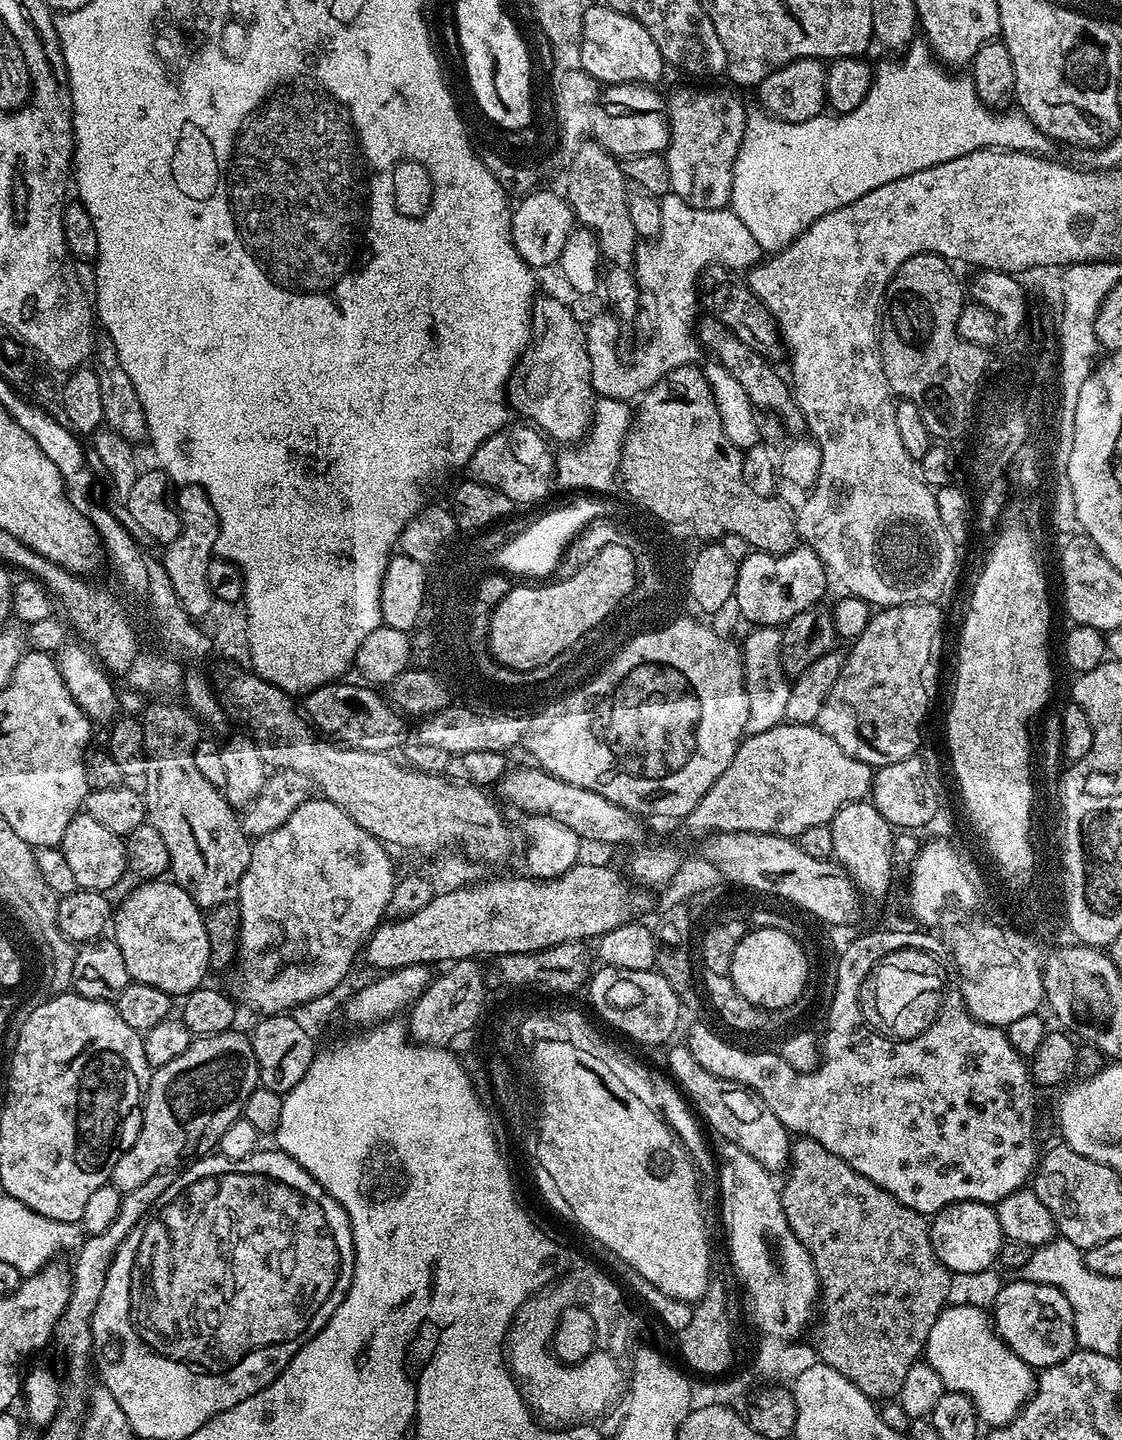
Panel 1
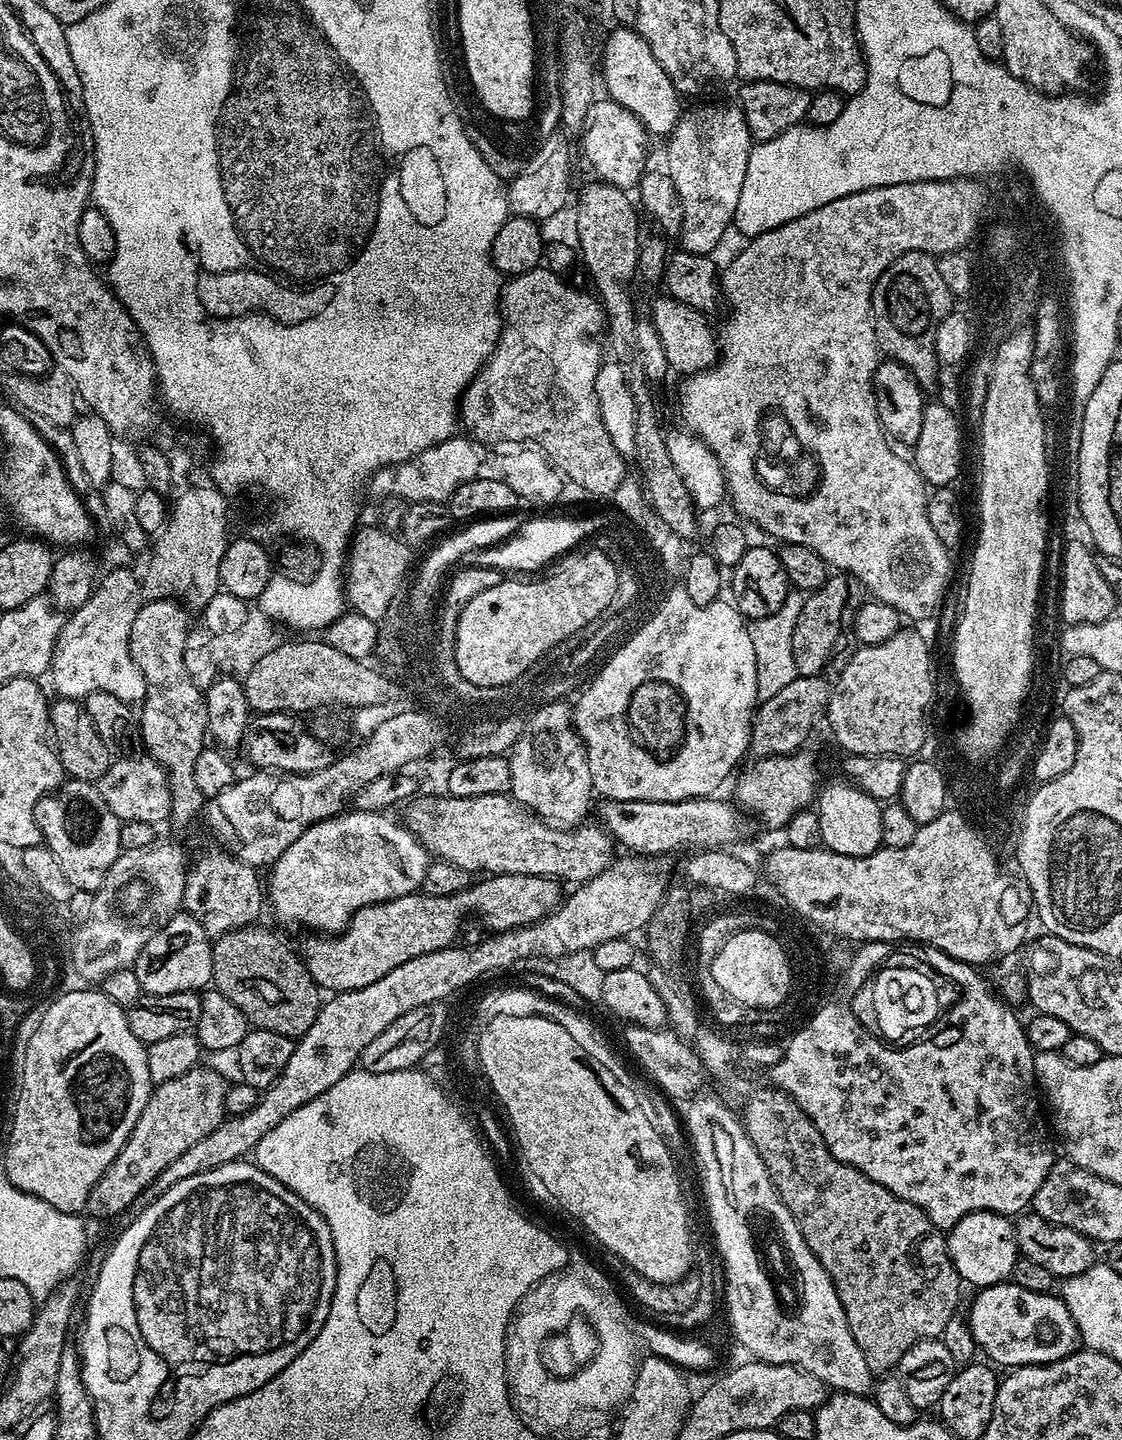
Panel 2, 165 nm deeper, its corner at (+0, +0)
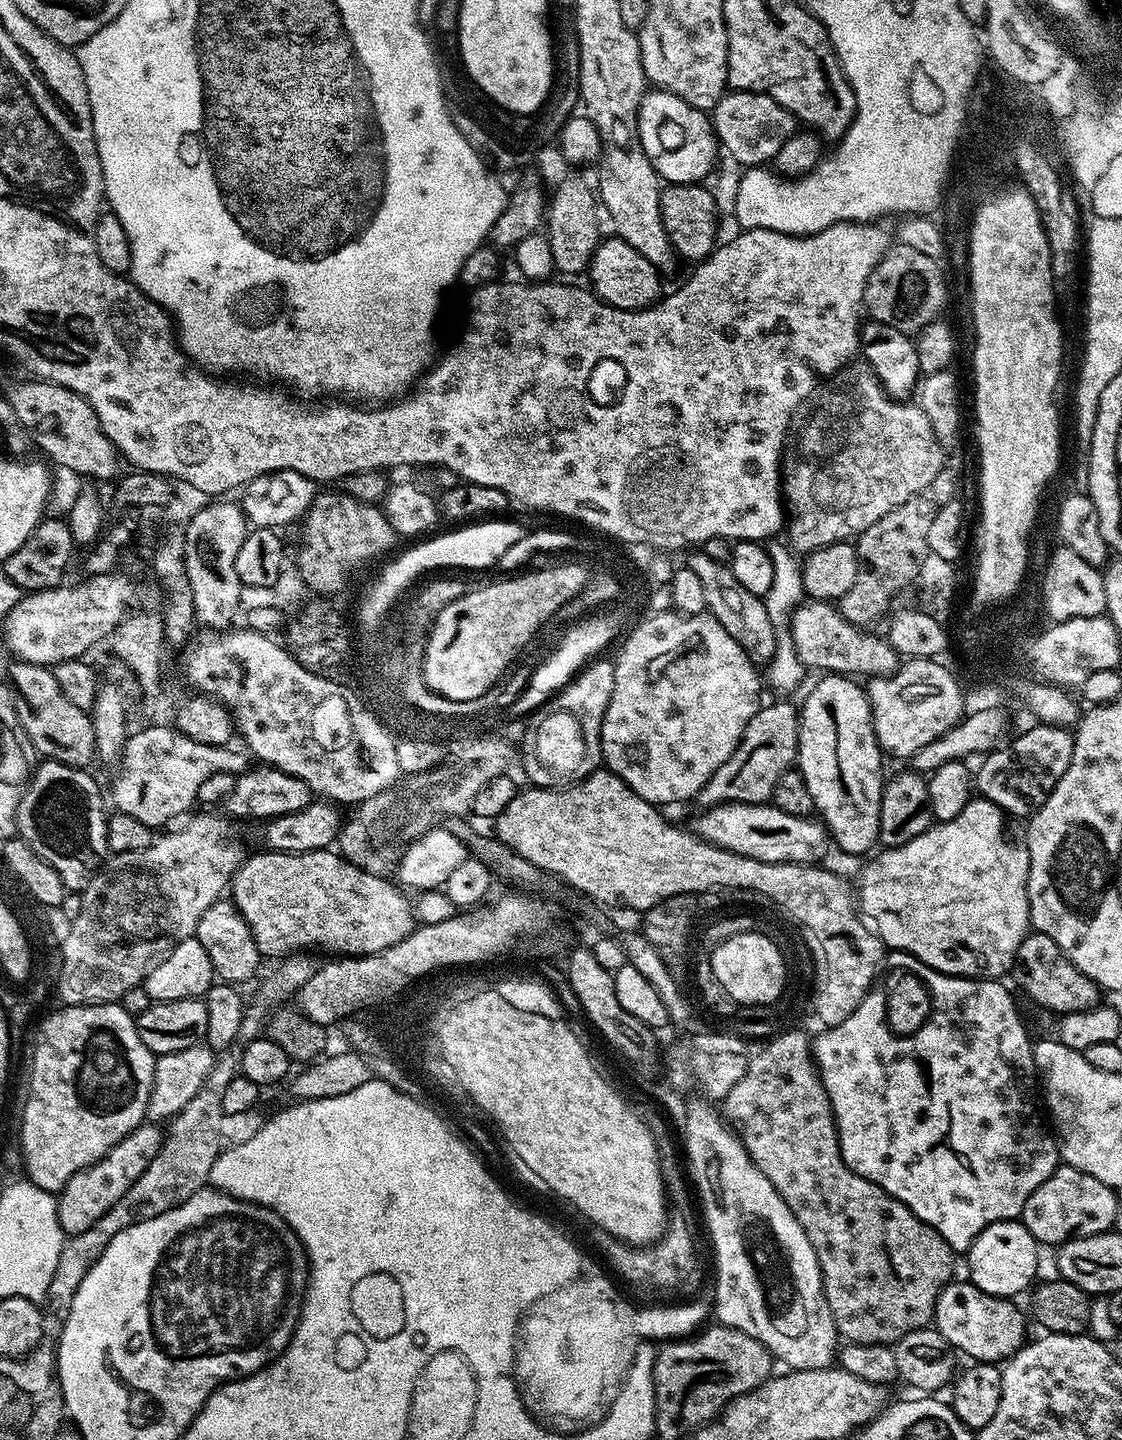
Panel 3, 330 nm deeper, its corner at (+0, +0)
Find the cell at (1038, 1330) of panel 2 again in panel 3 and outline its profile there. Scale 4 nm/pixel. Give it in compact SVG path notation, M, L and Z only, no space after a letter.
M967 1279L950 1282L938 1294L934 1327L957 1353L972 1356L976 1362L1004 1362L1026 1343L1024 1316L1008 1298L997 1298L978 1290Z

